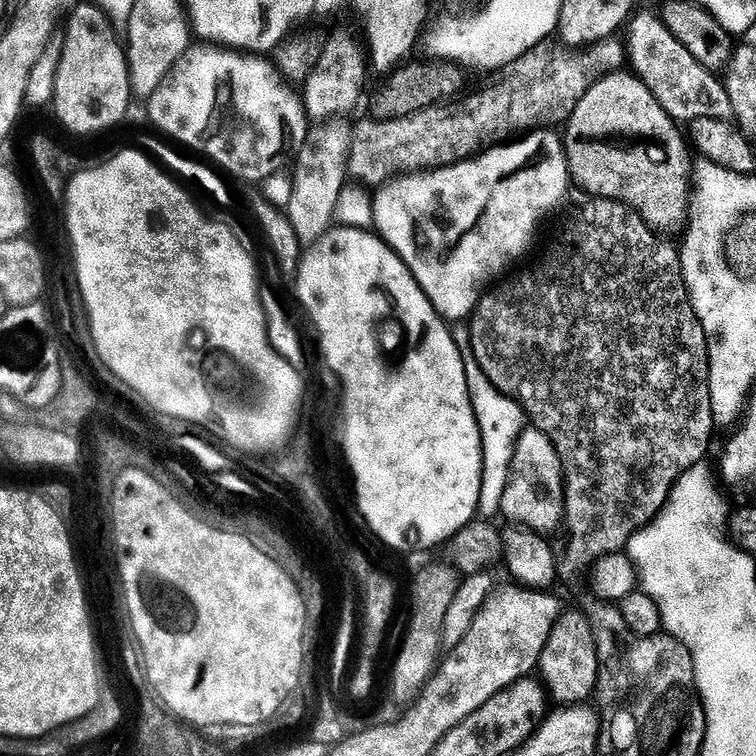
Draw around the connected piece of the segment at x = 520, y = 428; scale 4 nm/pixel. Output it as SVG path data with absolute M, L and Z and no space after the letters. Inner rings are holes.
M457 327L454 335L456 345L464 356L464 369L466 370L466 382L470 402L474 406L476 421L480 427L482 438L482 450L484 451L484 477L482 478L482 490L480 491L479 515L484 518L492 518L500 512L502 494L508 485L508 475L512 473L512 459L516 453L516 444L521 434L526 430L526 413L519 403L509 393L501 392L486 378L486 374L480 369L480 363L473 348L474 336L471 331Z

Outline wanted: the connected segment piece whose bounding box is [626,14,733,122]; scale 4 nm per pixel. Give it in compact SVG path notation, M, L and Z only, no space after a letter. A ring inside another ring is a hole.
M633 15L627 25L627 30L626 56L630 61L631 71L640 77L640 81L648 87L650 94L654 94L654 98L662 106L662 110L666 110L668 116L677 122L689 122L700 118L727 122L733 119L732 103L725 81L717 73L710 71L706 66L702 66L698 62L698 58L694 58L694 54L690 54L690 50L686 50L686 46L682 46L682 42L678 42L678 38L674 38L674 34L670 34L670 30L659 15Z

